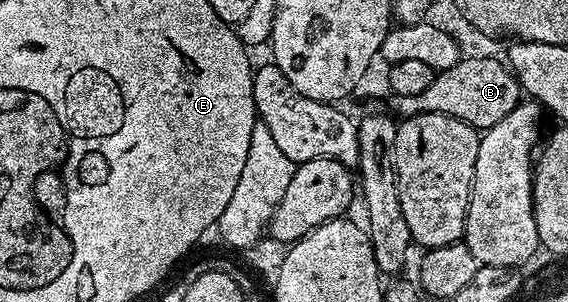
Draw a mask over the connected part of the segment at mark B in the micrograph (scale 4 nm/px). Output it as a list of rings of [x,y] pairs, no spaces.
[[[471,57],[468,61],[467,58],[460,59],[458,63],[448,69],[438,70],[432,76],[429,87],[425,87],[425,91],[421,91],[421,95],[405,95],[398,98],[397,104],[399,104],[400,111],[403,112],[402,116],[409,118],[414,117],[416,113],[440,113],[472,125],[476,131],[488,129],[497,123],[508,120],[512,116],[511,112],[519,105],[521,86],[510,68],[502,60],[499,61],[494,61],[491,57]]]

